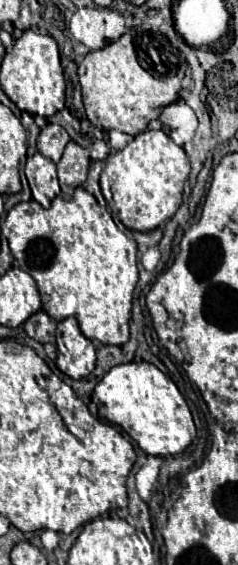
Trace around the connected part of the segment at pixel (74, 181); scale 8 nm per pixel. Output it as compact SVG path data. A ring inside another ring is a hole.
M95 140L88 147L81 147L71 141L65 147L65 153L57 163L61 195L65 201L69 201L73 191L85 183L91 162L106 159L108 155L109 147L104 140Z

